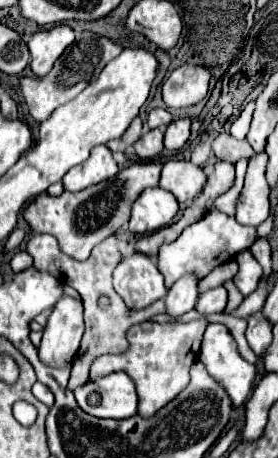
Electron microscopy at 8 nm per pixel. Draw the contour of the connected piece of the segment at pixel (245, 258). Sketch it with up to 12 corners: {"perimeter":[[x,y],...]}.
{"perimeter":[[249,251],[237,257],[239,271],[233,277],[243,295],[257,289],[261,267]]}

